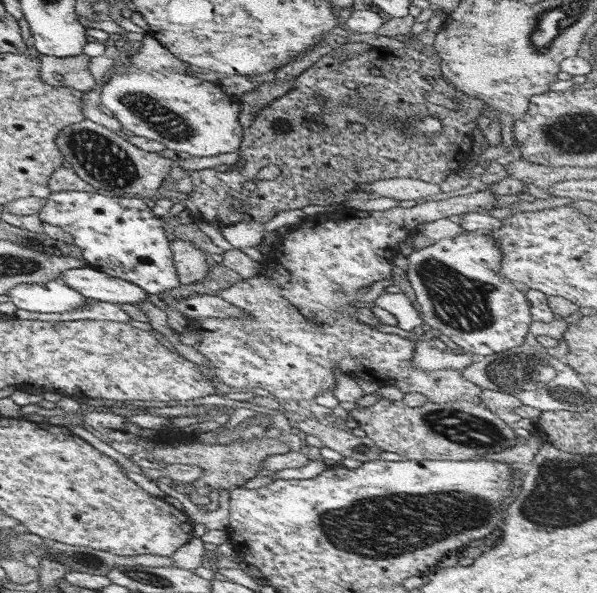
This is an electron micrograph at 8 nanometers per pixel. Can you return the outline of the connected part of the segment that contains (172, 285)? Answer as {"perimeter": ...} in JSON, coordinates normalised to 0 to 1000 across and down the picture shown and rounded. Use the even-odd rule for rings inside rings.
{"perimeter":[[[97,322],[75,334],[60,363],[69,374],[92,379],[117,396],[149,450],[224,477],[246,496],[261,497],[295,487],[302,477],[286,440],[285,406],[271,390],[271,369],[260,364],[251,351],[253,344],[235,332]]]}

